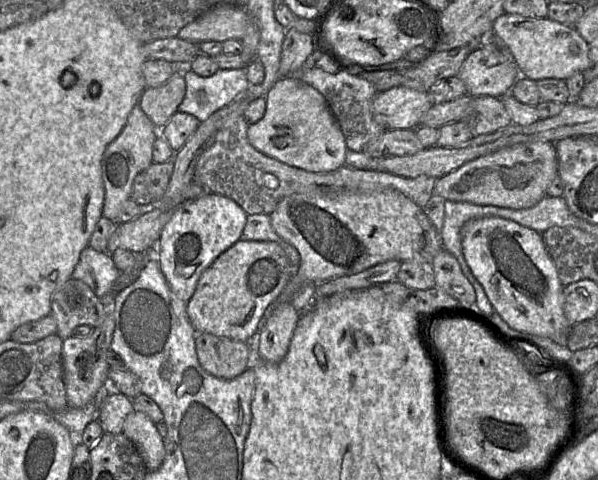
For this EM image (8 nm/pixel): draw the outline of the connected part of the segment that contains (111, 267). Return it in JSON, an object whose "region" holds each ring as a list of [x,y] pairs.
{"region":[[[87,246],[80,254],[72,277],[86,283],[100,298],[111,293],[120,274],[110,253]]]}

